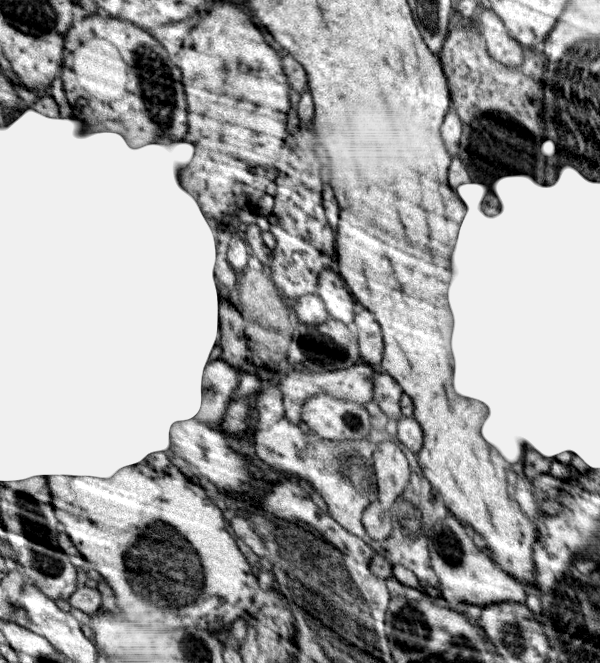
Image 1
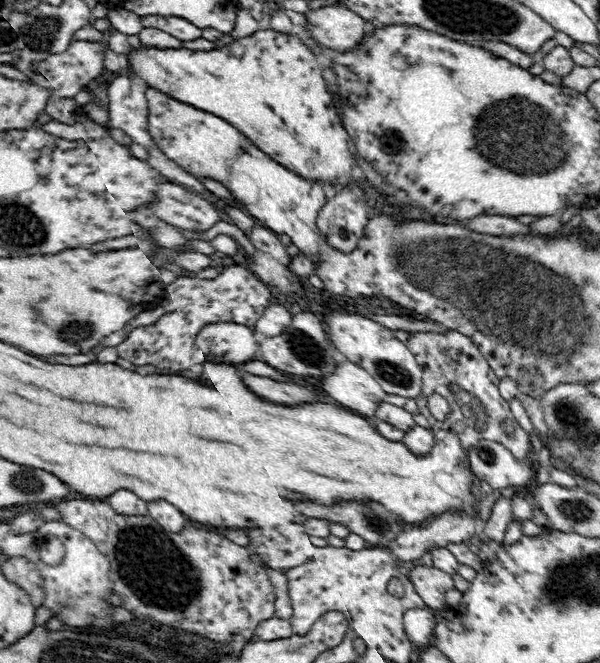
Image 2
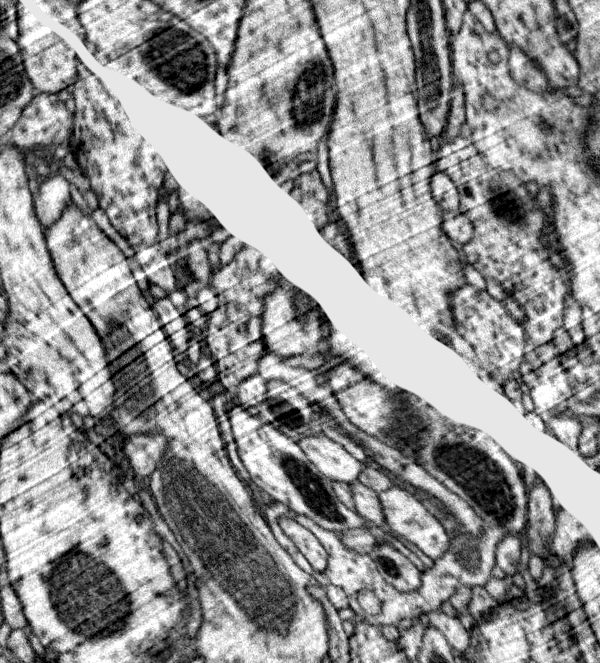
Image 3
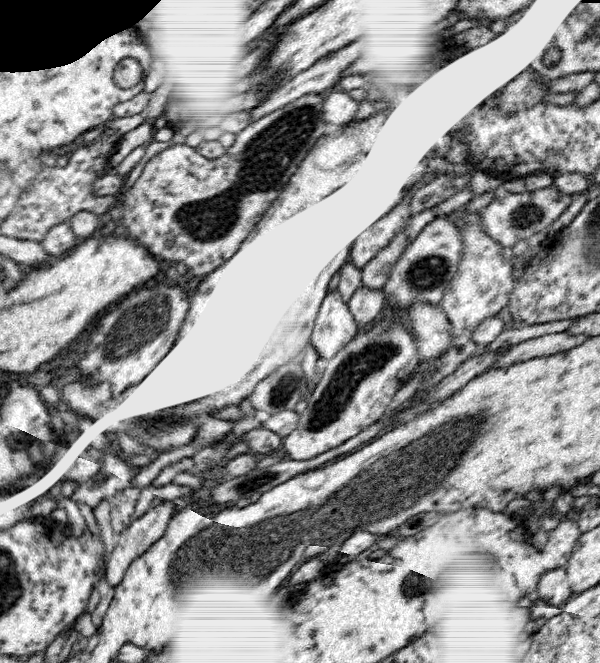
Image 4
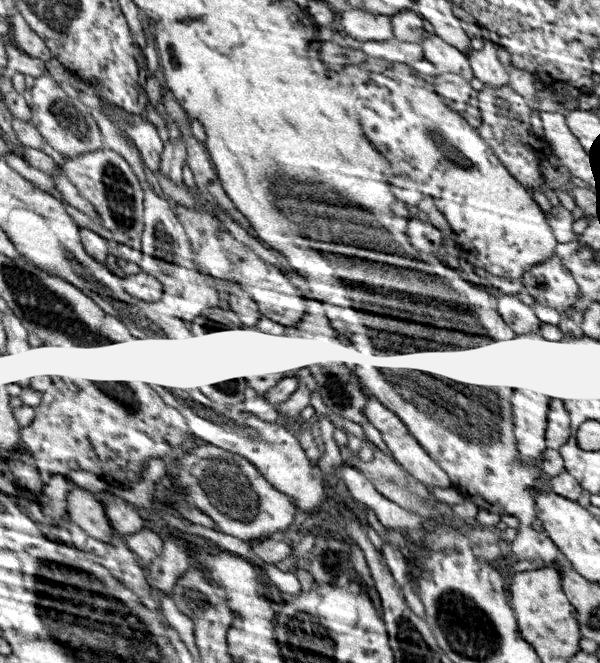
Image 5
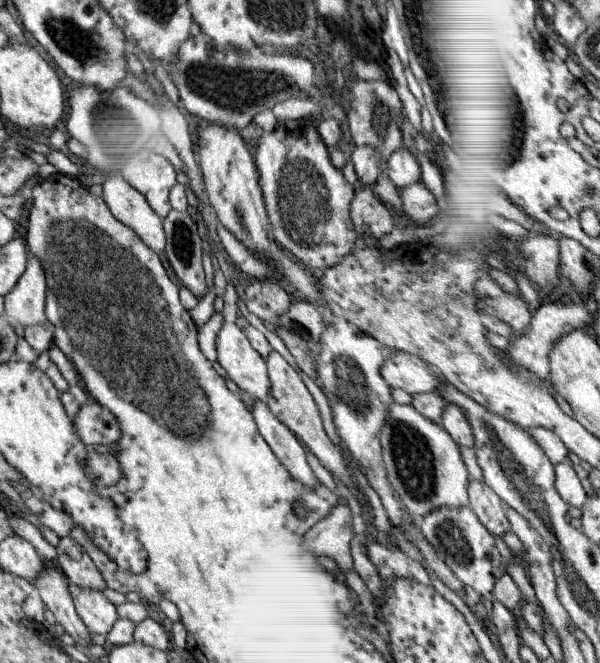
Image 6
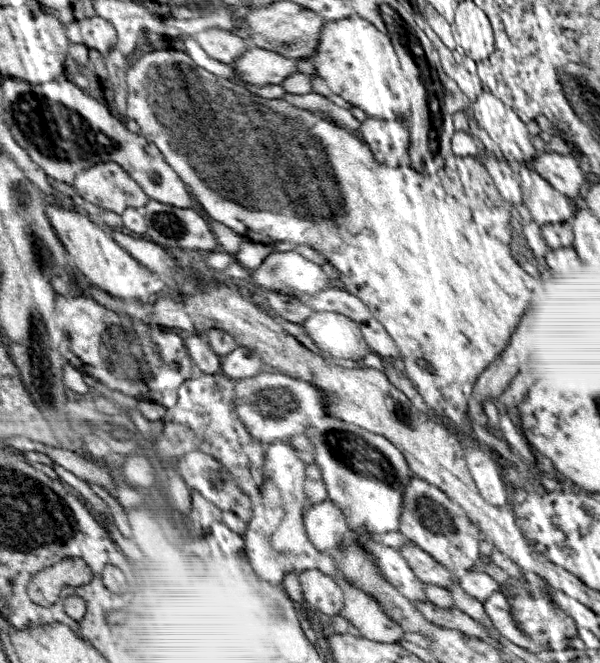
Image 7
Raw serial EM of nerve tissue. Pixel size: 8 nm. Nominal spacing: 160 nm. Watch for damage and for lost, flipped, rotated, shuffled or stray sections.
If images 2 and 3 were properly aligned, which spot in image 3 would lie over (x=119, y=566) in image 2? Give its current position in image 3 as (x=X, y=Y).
(x=505, y=171)

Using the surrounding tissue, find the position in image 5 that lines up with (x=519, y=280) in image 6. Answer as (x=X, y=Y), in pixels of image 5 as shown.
(x=29, y=426)

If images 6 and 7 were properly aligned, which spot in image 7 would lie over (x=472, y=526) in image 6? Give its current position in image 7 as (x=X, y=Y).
(x=427, y=541)

